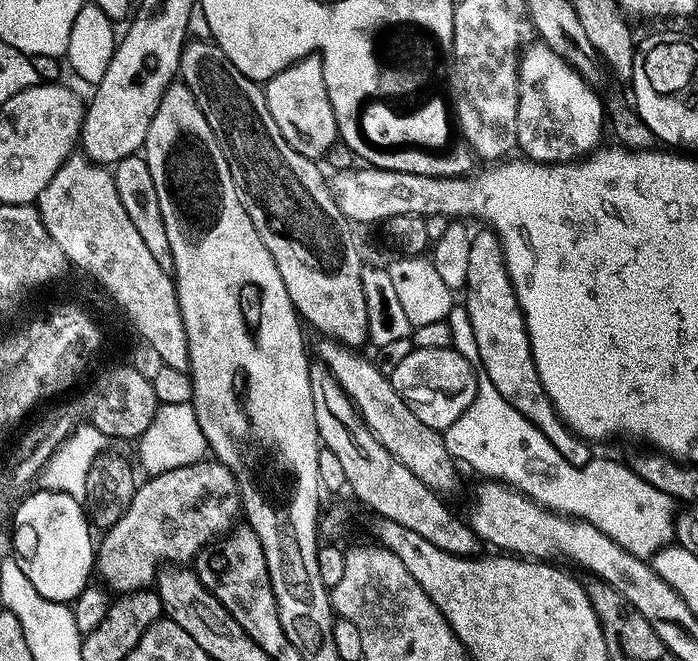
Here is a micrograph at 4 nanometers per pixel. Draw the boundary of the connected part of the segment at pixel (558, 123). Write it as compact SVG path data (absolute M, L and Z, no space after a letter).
M543 42L529 43L520 57L518 148L536 164L570 164L601 147L606 128L606 104L561 56Z

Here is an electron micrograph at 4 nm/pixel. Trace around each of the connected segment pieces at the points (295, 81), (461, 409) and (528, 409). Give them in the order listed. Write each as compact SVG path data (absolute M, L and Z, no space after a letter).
M319 55L307 56L267 81L264 97L270 106L270 114L274 114L274 122L278 122L278 128L284 128L284 136L288 136L300 152L308 152L308 156L313 156L317 162L323 161L330 148L340 140L338 118L334 118L334 106L330 106L324 61Z
M450 346L444 349L413 349L409 356L391 371L390 379L400 396L410 405L415 416L426 426L442 434L448 431L450 426L454 426L476 401L478 374L471 364L473 363L469 357L458 354L456 349Z
M491 230L476 232L472 237L470 250L470 270L466 294L466 307L474 335L478 338L478 360L484 363L483 371L498 386L498 394L529 420L534 427L542 430L546 438L572 464L588 464L594 458L593 445L568 429L567 422L544 393L538 372L534 366L532 347L528 337L528 327L516 297L516 291L508 277L508 267L504 264L504 251L496 233Z

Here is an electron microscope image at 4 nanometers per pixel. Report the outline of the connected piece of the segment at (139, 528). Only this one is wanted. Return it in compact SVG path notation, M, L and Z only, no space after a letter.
M201 462L199 464L188 465L184 469L176 469L173 472L162 472L151 477L152 480L149 484L141 483L136 490L136 497L134 502L130 506L130 510L126 510L126 514L114 525L113 528L107 529L106 535L108 536L103 541L102 539L98 544L98 551L96 554L95 571L100 574L101 581L113 593L116 594L131 594L133 592L139 592L141 590L147 589L149 586L155 585L157 583L157 573L160 572L162 565L165 562L192 562L195 561L196 557L199 556L200 551L207 548L209 543L215 541L218 537L223 534L229 533L233 526L237 523L236 515L239 517L242 512L242 501L240 499L240 487L236 485L236 479L232 471L226 466L222 466L218 462Z

